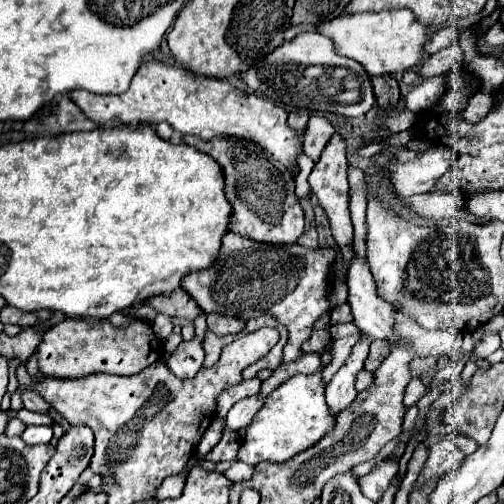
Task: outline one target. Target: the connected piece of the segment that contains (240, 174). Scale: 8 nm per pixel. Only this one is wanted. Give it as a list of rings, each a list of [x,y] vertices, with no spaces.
[[[185,135],[183,143],[193,145],[195,149],[207,153],[223,169],[225,197],[233,207],[229,219],[229,231],[245,235],[259,243],[297,243],[297,239],[303,235],[303,209],[295,195],[295,179],[293,175],[289,175],[289,169],[283,163],[277,163],[273,155],[269,155],[269,151],[261,151],[261,147],[257,147],[255,143],[245,143],[243,139],[225,139],[225,135],[221,135],[221,139],[209,139],[209,141]]]

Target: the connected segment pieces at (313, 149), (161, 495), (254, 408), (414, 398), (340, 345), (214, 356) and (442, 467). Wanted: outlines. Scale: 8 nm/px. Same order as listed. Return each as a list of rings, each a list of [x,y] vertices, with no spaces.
[[[323,117],[309,119],[307,141],[303,147],[305,147],[305,153],[313,159],[313,163],[317,163],[317,159],[321,157],[321,151],[325,149],[325,143],[329,143],[333,133],[335,133],[335,129],[327,119],[323,119]]]
[[[193,455],[193,458],[189,460],[186,468],[180,474],[165,478],[153,498],[161,501],[179,497],[183,491],[186,478],[195,460],[196,456]]]
[[[257,393],[257,395],[251,395],[249,399],[243,399],[243,401],[239,401],[231,411],[229,411],[229,415],[227,415],[227,427],[231,429],[231,431],[239,431],[239,429],[245,429],[249,423],[251,423],[251,419],[253,419],[253,415],[259,411],[263,407],[263,397]]]
[[[412,378],[405,388],[403,404],[409,408],[415,405],[427,392],[427,387],[420,379]]]
[[[357,333],[355,337],[343,337],[343,339],[337,339],[335,341],[335,349],[333,349],[333,363],[325,369],[325,379],[329,381],[333,375],[335,375],[335,371],[341,367],[341,361],[345,361],[347,357],[349,357],[349,353],[351,353],[351,349],[353,349],[353,345],[359,341],[359,337],[361,337],[361,333]]]
[[[205,331],[205,337],[203,337],[203,351],[205,351],[203,367],[215,365],[219,361],[219,357],[221,357],[223,347],[229,345],[235,339],[237,339],[235,335],[213,335],[211,331]]]
[[[447,437],[441,443],[429,445],[429,459],[423,467],[423,471],[419,473],[417,481],[413,483],[415,490],[421,485],[425,485],[431,477],[441,477],[445,471],[451,471],[453,467],[457,467],[457,463],[461,463],[461,459],[465,459],[467,455]]]

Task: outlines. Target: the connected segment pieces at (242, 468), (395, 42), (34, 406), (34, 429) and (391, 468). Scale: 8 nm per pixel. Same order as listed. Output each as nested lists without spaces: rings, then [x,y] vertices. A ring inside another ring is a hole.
[[[233,461],[225,471],[223,475],[229,479],[229,481],[241,481],[241,479],[249,479],[253,475],[253,465],[245,465],[241,461]]]
[[[409,9],[341,15],[317,25],[317,33],[333,39],[335,51],[341,57],[349,57],[361,63],[369,75],[393,75],[417,67],[417,63],[421,63],[423,59],[423,43],[431,37],[427,33],[427,27],[421,25]]]
[[[19,389],[21,393],[21,399],[23,399],[23,405],[27,411],[35,411],[35,413],[49,413],[51,405],[45,403],[37,393],[29,393],[25,389]]]
[[[29,425],[25,431],[23,431],[23,435],[21,435],[21,439],[25,441],[25,443],[51,443],[51,439],[53,439],[53,429],[51,427],[43,427],[43,425]]]
[[[381,461],[369,475],[359,479],[361,491],[371,499],[371,501],[379,501],[381,495],[387,491],[391,479],[397,475],[399,471],[399,463],[397,461]]]

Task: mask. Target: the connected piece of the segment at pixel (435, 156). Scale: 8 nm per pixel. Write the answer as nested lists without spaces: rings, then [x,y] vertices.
[[[431,145],[415,161],[409,163],[389,163],[387,179],[391,183],[395,197],[411,197],[417,193],[427,193],[433,189],[435,181],[443,177],[451,163],[455,161],[455,151],[443,145]]]

